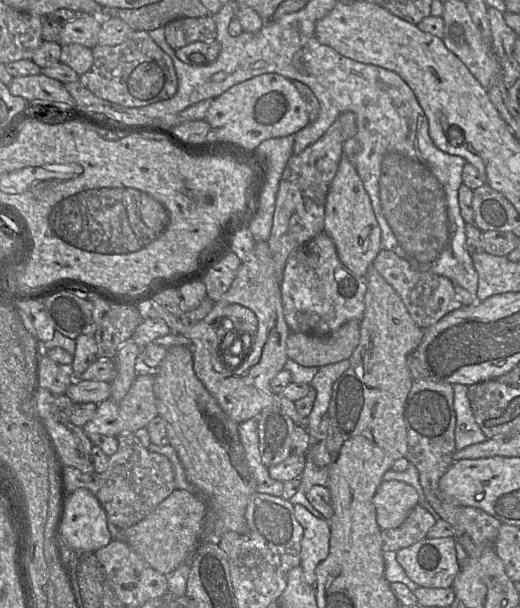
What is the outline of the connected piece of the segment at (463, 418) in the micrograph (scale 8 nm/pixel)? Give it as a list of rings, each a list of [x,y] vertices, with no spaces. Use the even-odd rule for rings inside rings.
[[[452,384],[454,389],[454,409],[456,412],[455,448],[462,450],[473,444],[482,443],[487,437],[476,423],[469,400],[468,386]]]

